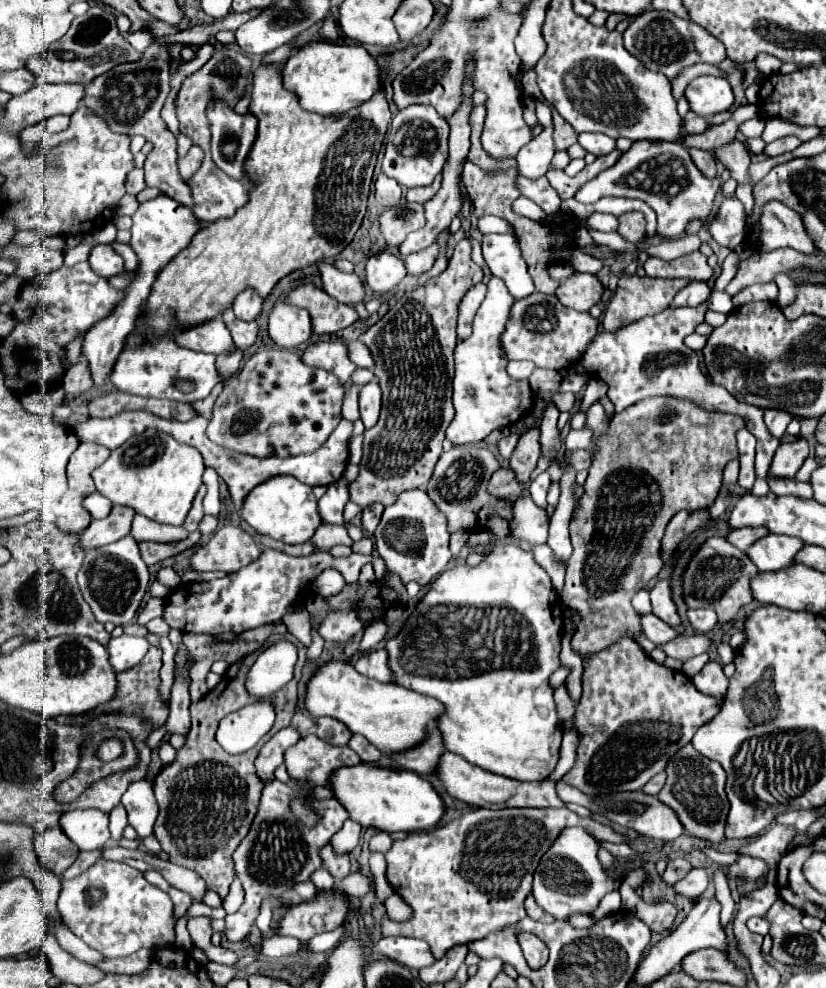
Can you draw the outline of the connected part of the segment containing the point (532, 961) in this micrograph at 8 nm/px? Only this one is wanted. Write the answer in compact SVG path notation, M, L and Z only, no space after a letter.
M523 932L519 934L518 942L531 970L539 970L547 962L547 946L537 936Z

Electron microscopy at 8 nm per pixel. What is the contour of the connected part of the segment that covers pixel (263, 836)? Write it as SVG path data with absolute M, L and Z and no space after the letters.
M279 780L269 782L263 788L261 802L255 814L255 820L239 844L239 848L233 852L233 862L235 862L235 876L241 880L243 890L245 890L245 902L241 908L227 916L227 928L225 928L225 938L231 942L243 940L249 932L251 926L255 924L255 918L259 916L261 902L265 898L271 898L277 902L281 896L285 896L289 890L293 890L295 884L305 882L311 878L311 874L319 868L323 868L323 860L319 856L321 848L329 844L331 836L343 826L343 822L349 818L345 808L337 804L337 800L321 800L313 798L309 806L317 812L317 824L307 826L297 816L291 812L291 802L299 796L299 790L293 786L287 786Z

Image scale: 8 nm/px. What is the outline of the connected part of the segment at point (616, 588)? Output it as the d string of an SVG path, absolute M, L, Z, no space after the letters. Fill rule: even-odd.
M645 398L611 418L609 430L599 436L591 450L591 468L585 482L585 494L575 510L575 518L569 524L573 554L567 560L565 586L559 594L561 602L567 606L571 594L575 594L575 598L579 596L581 604L575 604L575 608L581 612L581 622L579 630L571 638L571 648L581 658L595 656L623 634L631 636L641 630L631 598L645 586L645 582L657 576L663 566L659 558L659 544L665 536L665 528L677 512L705 510L715 502L723 480L723 468L737 456L735 432L743 426L745 420L737 414L705 412L687 400L673 398ZM587 594L599 594L597 598L601 598L601 602L583 602L581 598L587 598ZM593 612L603 616L603 622L601 618L589 618Z

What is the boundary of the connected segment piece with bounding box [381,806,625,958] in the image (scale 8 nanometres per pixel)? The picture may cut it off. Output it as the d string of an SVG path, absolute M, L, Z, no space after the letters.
M477 808L451 820L445 826L437 826L427 832L413 832L405 840L393 842L391 850L385 854L387 860L387 880L393 890L405 900L413 910L413 916L405 922L395 922L387 914L381 918L381 936L411 936L425 940L431 946L435 958L441 958L455 944L469 944L481 940L493 930L509 926L525 918L523 902L531 892L531 882L541 856L551 848L557 836L567 826L581 826L597 842L625 842L623 836L615 834L609 826L595 822L593 818L581 818L575 812L563 808L505 808L487 810Z

